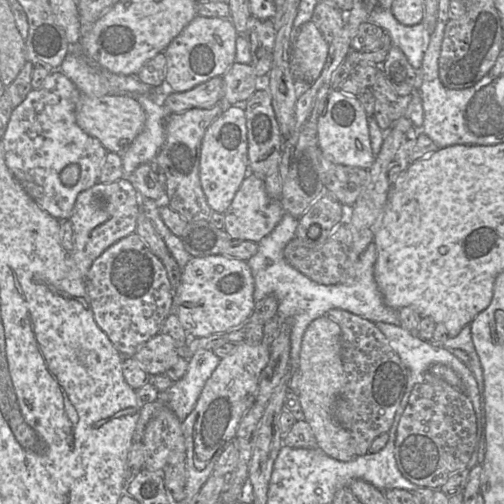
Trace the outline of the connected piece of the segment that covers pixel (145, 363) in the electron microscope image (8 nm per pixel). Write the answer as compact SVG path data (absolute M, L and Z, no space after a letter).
M158 333L145 342L132 357L149 375L157 375L164 374L180 355L187 359L192 356L185 349L179 349L171 336Z

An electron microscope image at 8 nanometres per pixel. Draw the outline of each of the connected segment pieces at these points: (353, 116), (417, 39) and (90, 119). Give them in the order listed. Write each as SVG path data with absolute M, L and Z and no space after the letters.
M332 89L326 98L325 108L318 118L317 138L321 153L332 163L369 170L375 161L366 111L354 95L339 89Z
M378 6L368 17L368 22L381 27L391 39L392 45L398 47L406 56L409 64L419 70L422 65L424 53L427 49L430 35L424 22L405 26L397 21L389 9Z
M81 94L76 107L76 122L88 135L98 139L108 152L123 153L143 130L146 114L137 100L128 95L89 97Z

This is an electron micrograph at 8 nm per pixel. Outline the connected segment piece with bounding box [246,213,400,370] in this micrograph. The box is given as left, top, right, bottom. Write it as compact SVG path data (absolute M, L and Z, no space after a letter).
M284 214L273 231L264 237L258 244L257 253L247 260L254 278L254 300L262 300L273 295L277 299L277 316L283 322L289 322L290 332L290 370L299 368L299 358L303 335L309 324L337 308L360 316L373 323L386 322L400 325L398 310L388 307L374 278L374 269L377 260L377 248L371 242L359 256L360 272L351 284L322 285L315 283L306 275L293 268L284 258L284 248L295 237L298 220L290 214Z

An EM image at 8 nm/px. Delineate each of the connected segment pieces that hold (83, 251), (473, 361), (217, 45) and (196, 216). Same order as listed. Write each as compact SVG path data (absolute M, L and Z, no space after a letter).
M127 178L112 183L98 182L78 195L69 219L74 231L74 247L68 253L82 278L86 277L92 263L107 248L136 232L139 212L139 194Z
M469 325L465 326L457 336L449 337L444 342L437 341L434 338L428 342L434 346L443 347L451 351L457 358L459 358L470 368L477 381L478 389L483 403L483 369L478 354L473 345L471 327Z
M196 15L163 51L166 58L164 81L173 92L185 92L213 77L222 77L235 62L237 36L230 19Z
M217 104L209 109L192 108L180 113L171 113L166 120L165 141L155 158L155 163L166 175L166 194L162 204L168 205L187 222L210 221L213 211L207 203L199 179L201 143L209 125L228 106L231 105Z

